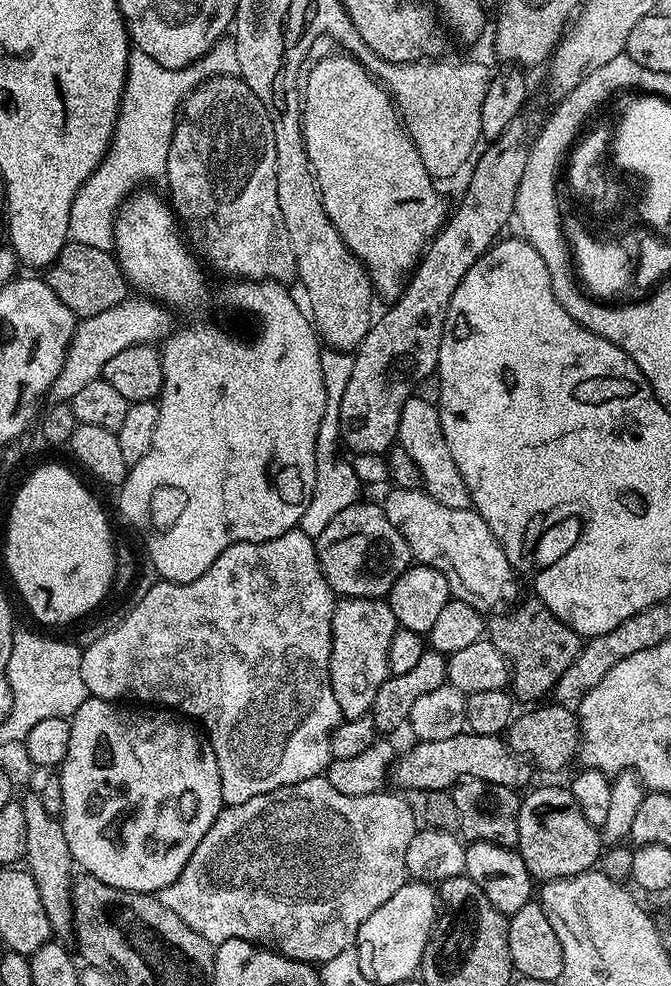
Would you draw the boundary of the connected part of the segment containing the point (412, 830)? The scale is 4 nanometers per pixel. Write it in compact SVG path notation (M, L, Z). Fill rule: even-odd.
M323 775L306 778L302 782L294 782L290 786L258 794L245 804L233 804L220 811L210 830L206 830L202 842L198 842L194 854L190 854L186 866L175 882L160 889L158 898L162 906L166 906L166 910L174 910L174 914L178 914L178 918L182 918L182 922L186 922L190 930L202 934L214 946L227 940L250 940L257 946L280 953L287 960L302 960L305 964L323 966L330 958L338 958L342 950L353 947L362 922L366 922L366 918L370 918L370 914L374 914L374 910L378 910L382 902L394 898L398 889L404 887L406 849L410 847L410 838L414 838L417 830L418 821L413 805L409 801L407 804L400 796L391 796L388 790L371 792L365 796L351 796L338 794L338 790L334 790L334 786L330 786L330 782Z

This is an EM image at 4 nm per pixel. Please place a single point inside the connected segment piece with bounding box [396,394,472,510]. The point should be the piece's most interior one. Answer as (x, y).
(419, 430)

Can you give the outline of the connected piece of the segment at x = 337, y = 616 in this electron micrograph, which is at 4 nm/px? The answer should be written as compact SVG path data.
M344 598L332 609L332 649L330 650L330 686L338 698L344 720L367 716L372 711L374 694L390 673L388 651L398 625L387 599Z

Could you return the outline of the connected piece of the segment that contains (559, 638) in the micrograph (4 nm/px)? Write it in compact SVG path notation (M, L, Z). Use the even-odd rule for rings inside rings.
M531 599L521 606L517 616L493 615L493 620L487 621L486 636L508 662L510 688L515 699L540 702L545 699L543 696L547 692L549 695L555 689L566 670L576 661L582 647L582 637L569 624L562 623L549 612L540 599Z

